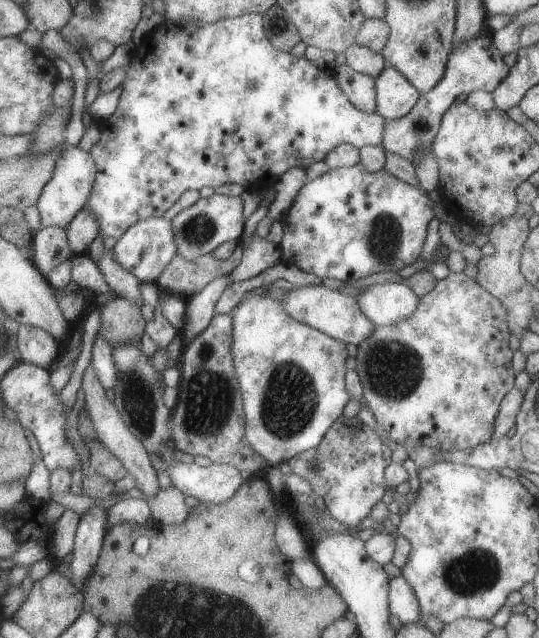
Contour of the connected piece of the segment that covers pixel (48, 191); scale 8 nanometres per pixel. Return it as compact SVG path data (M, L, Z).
M65 145L62 153L56 159L56 165L51 173L51 178L42 187L35 203L40 216L40 229L48 226L66 229L72 218L85 207L92 191L95 175L96 165L92 156L82 149L78 149L77 146Z

